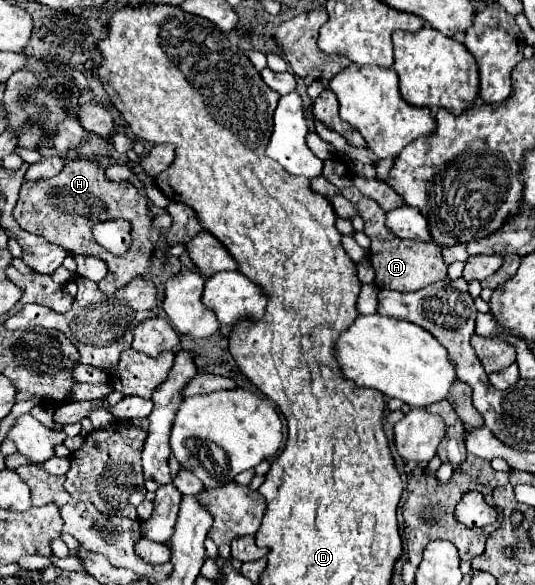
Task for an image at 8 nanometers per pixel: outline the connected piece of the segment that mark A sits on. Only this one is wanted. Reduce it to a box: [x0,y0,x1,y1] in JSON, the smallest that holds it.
[360,209,448,293]

